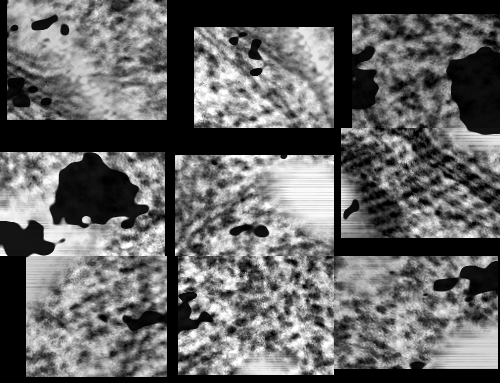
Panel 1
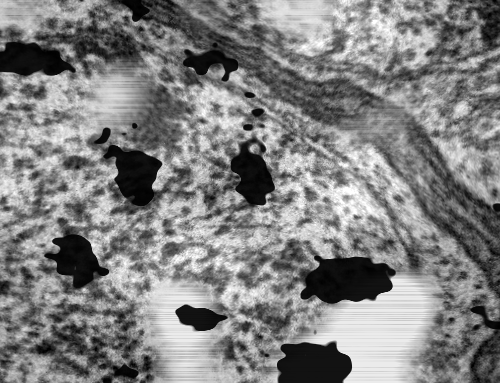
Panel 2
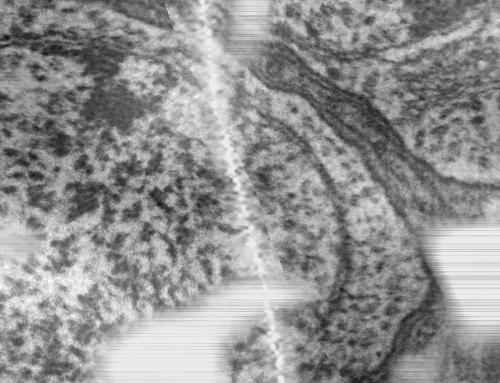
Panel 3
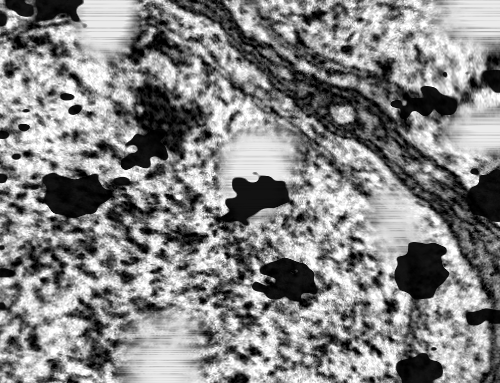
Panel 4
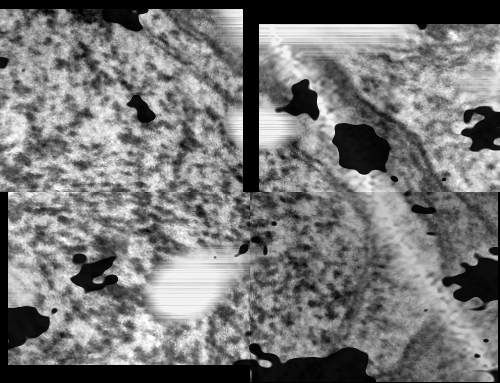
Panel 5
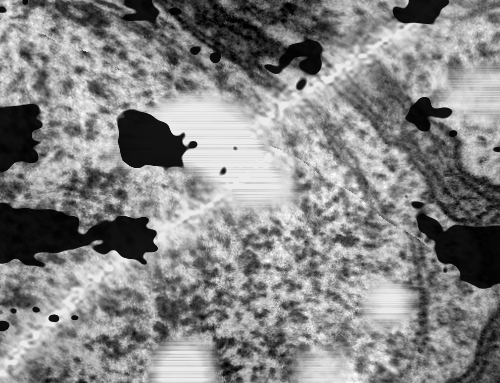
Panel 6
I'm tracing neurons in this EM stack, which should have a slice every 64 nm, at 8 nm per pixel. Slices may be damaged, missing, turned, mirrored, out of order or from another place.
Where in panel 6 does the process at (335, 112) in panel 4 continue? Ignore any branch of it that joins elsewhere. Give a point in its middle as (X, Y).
(289, 76)

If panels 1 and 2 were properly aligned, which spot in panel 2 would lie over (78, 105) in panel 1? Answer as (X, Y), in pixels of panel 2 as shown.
(341, 114)

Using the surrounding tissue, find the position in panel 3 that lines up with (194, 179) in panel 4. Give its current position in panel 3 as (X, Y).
(134, 154)

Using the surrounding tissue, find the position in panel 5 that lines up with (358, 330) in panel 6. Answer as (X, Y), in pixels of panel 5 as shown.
(290, 315)

